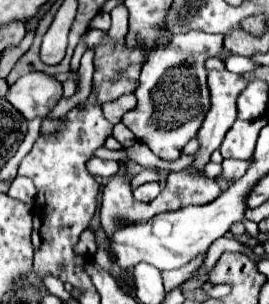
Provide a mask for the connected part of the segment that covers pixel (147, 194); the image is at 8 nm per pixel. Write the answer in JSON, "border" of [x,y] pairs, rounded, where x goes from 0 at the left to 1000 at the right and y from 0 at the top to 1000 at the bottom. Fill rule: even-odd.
{"border":[[[535,602],[528,615],[506,615],[506,622],[498,622],[498,648],[506,648],[513,661],[550,668],[550,661],[580,655],[580,648],[595,641],[595,628],[602,628],[602,609],[595,609],[595,602]]]}

